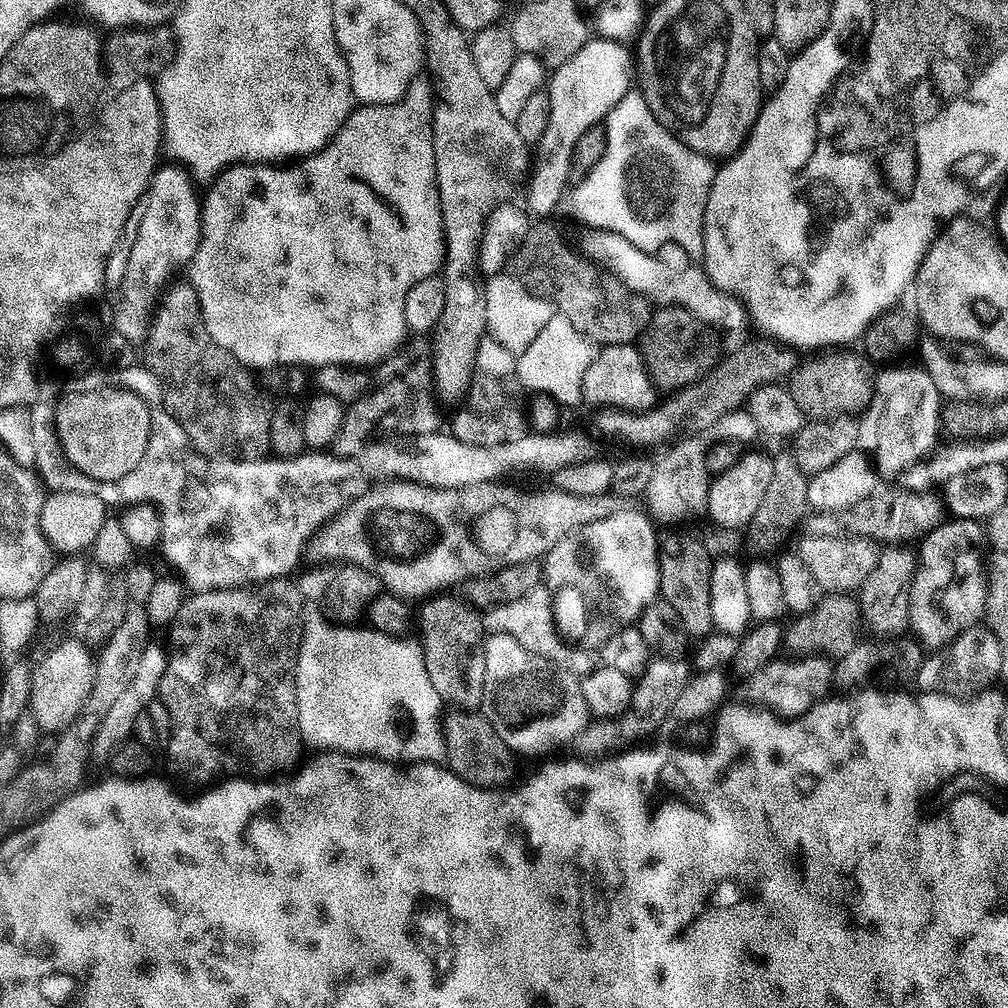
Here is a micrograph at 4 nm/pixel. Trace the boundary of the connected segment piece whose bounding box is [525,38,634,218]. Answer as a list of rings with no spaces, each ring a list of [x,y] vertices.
[[[590,38],[583,44],[581,50],[571,56],[562,66],[553,69],[549,77],[546,91],[550,98],[549,121],[542,132],[542,138],[536,141],[530,164],[530,171],[526,182],[527,211],[536,218],[549,217],[550,213],[560,202],[563,194],[567,193],[570,178],[574,148],[578,139],[582,138],[587,129],[597,127],[608,116],[610,110],[631,91],[634,80],[634,58],[631,49],[623,41],[601,40]]]

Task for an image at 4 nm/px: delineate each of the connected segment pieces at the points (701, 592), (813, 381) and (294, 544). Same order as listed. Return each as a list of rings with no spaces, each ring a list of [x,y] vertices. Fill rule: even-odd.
[[[672,530],[669,536],[661,535],[658,543],[658,574],[660,575],[659,599],[670,602],[682,618],[682,626],[689,637],[703,638],[712,635],[712,615],[710,614],[710,578],[714,563],[713,553],[708,551],[703,539],[683,536],[680,530]]]
[[[863,355],[848,356],[842,360],[838,356],[832,356],[826,360],[814,360],[810,364],[803,363],[786,381],[786,387],[789,394],[794,398],[794,402],[798,406],[798,410],[803,412],[805,417],[812,420],[822,420],[834,416],[850,416],[855,417],[857,414],[864,412],[871,400],[873,387],[873,369],[870,367],[869,361]]]
[[[308,450],[291,458],[226,460],[196,451],[194,460],[188,460],[188,466],[166,466],[166,484],[140,494],[140,504],[154,504],[162,511],[164,536],[166,544],[168,540],[172,564],[189,589],[196,592],[222,591],[224,588],[243,588],[280,577],[288,578],[301,567],[300,555],[309,547],[304,536],[315,537],[324,528],[320,520],[325,520],[328,512],[339,517],[341,514],[336,508],[342,513],[345,511],[340,506],[340,492],[356,492],[356,480],[360,480],[360,472],[356,472],[361,466],[359,459],[343,458],[338,454],[324,455],[328,454]],[[308,492],[328,496],[328,504],[308,504]]]

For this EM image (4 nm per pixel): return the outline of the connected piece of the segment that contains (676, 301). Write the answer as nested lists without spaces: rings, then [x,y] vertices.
[[[593,228],[585,233],[583,251],[598,264],[612,271],[624,283],[625,288],[647,298],[653,305],[679,306],[690,310],[694,318],[721,333],[740,332],[750,324],[750,313],[743,302],[726,290],[716,288],[703,267],[688,266],[692,268],[680,269],[672,264],[663,264],[659,255],[638,250],[638,246],[629,242],[627,237],[614,235],[601,228]]]

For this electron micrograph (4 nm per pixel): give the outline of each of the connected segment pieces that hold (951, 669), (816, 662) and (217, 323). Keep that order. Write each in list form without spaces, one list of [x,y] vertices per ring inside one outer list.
[[[987,626],[968,628],[958,638],[944,645],[943,648],[925,655],[922,670],[916,675],[915,687],[921,692],[955,693],[955,688],[965,688],[965,693],[975,694],[987,689],[1000,676],[1004,668],[1006,654],[998,638]]]
[[[796,656],[782,660],[775,658],[747,677],[748,692],[753,701],[759,702],[770,712],[785,718],[801,716],[814,704],[819,704],[833,691],[833,661],[826,656]]]
[[[417,78],[410,82],[403,100],[398,100],[394,104],[365,104],[357,107],[348,115],[348,121],[341,126],[336,137],[327,148],[320,152],[313,152],[310,156],[297,159],[287,166],[277,166],[275,163],[267,164],[234,164],[231,168],[225,168],[215,180],[211,181],[212,188],[202,196],[202,207],[200,210],[200,245],[194,254],[190,265],[190,283],[195,288],[198,298],[200,299],[200,317],[204,319],[208,333],[224,350],[229,352],[238,362],[242,362],[245,368],[257,370],[256,368],[276,368],[279,364],[283,366],[319,366],[321,364],[346,364],[349,366],[368,366],[364,364],[379,365],[388,359],[393,352],[397,351],[405,343],[406,329],[404,326],[404,303],[406,294],[414,282],[422,282],[422,278],[430,278],[441,271],[444,262],[444,223],[440,217],[440,199],[436,189],[436,167],[434,166],[434,146],[432,145],[432,106],[434,97],[432,95],[432,85],[427,79]]]

